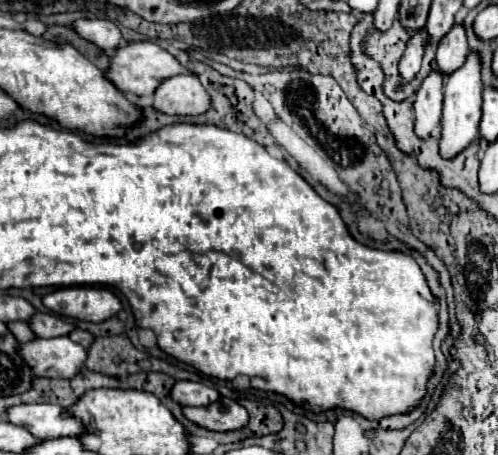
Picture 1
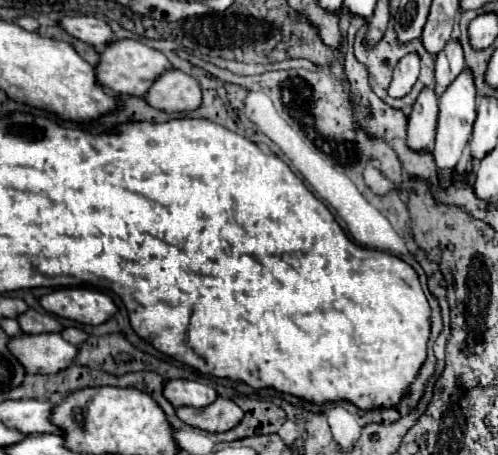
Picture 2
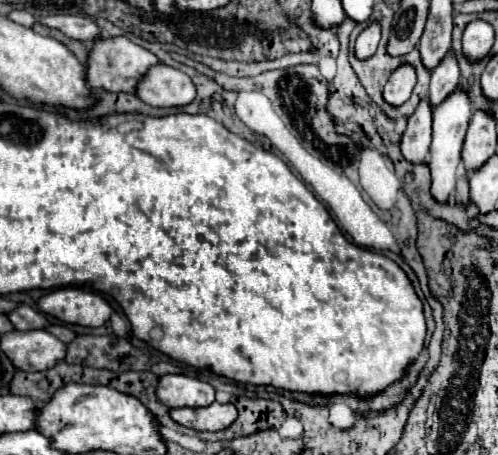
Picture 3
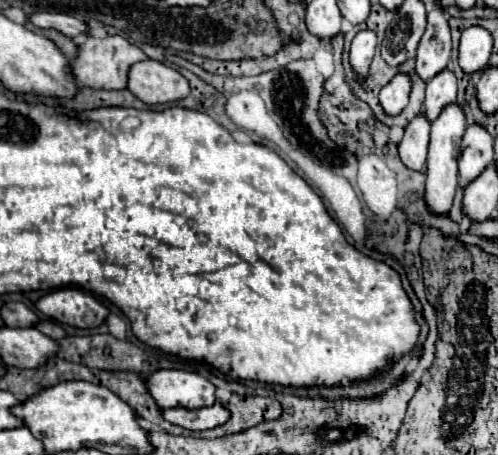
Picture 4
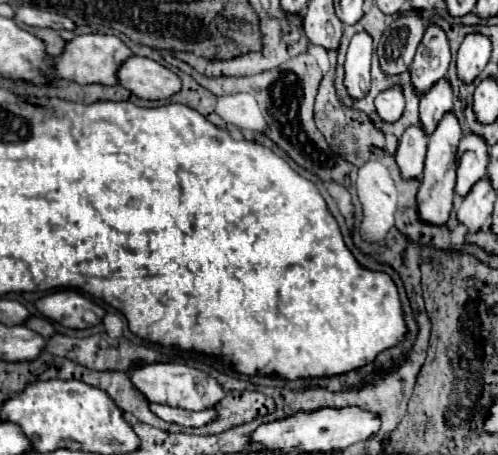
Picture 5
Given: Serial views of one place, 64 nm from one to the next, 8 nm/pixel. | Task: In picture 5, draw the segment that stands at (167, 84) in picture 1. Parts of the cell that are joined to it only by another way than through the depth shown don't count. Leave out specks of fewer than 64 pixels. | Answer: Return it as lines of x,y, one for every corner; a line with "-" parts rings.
132,56
132,60
126,60
120,66
118,76
120,84
142,100
164,100
182,88
180,78
172,70
142,56

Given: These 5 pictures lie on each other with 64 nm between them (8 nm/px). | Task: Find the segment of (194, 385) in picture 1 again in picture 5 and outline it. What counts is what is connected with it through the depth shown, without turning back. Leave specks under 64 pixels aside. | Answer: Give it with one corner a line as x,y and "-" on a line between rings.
146,364
146,366
134,368
132,382
136,384
136,388
140,388
140,392
144,392
144,396
150,402
176,406
176,408
184,408
184,410
214,408
224,398
224,390
220,388
220,384
214,378
206,376
204,372
200,372
196,368
184,366
184,364

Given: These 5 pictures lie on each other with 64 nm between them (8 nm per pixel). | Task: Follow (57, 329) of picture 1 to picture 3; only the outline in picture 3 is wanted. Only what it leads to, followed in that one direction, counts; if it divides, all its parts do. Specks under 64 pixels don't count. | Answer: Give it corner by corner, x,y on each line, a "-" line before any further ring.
22,304
14,312
10,312
8,318
12,320
16,330
44,330
44,328
48,328
52,324
46,314
36,312
34,308
30,308
26,304

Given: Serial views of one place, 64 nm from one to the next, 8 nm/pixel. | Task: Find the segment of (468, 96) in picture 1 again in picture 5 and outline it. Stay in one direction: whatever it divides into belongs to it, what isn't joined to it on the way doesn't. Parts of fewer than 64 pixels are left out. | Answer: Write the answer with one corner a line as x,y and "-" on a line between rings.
446,112
442,120
438,122
436,130
428,138
424,176
422,176
422,184
418,190
418,210
424,222
446,224
450,216
452,200
454,200
454,186
456,186
456,150
458,150
460,138
462,138
462,128
460,128
458,118
454,116
454,112

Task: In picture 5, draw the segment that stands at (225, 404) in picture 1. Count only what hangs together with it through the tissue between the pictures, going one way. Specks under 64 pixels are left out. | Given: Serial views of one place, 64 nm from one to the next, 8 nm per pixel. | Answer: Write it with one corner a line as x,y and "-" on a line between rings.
152,404
152,412
158,418
166,420
166,422
174,422
174,424
188,426
188,428
200,428
200,426
206,426
206,424
210,424
210,422
214,422
218,418
216,408
192,412
192,410
182,410
182,408
162,406
162,404

